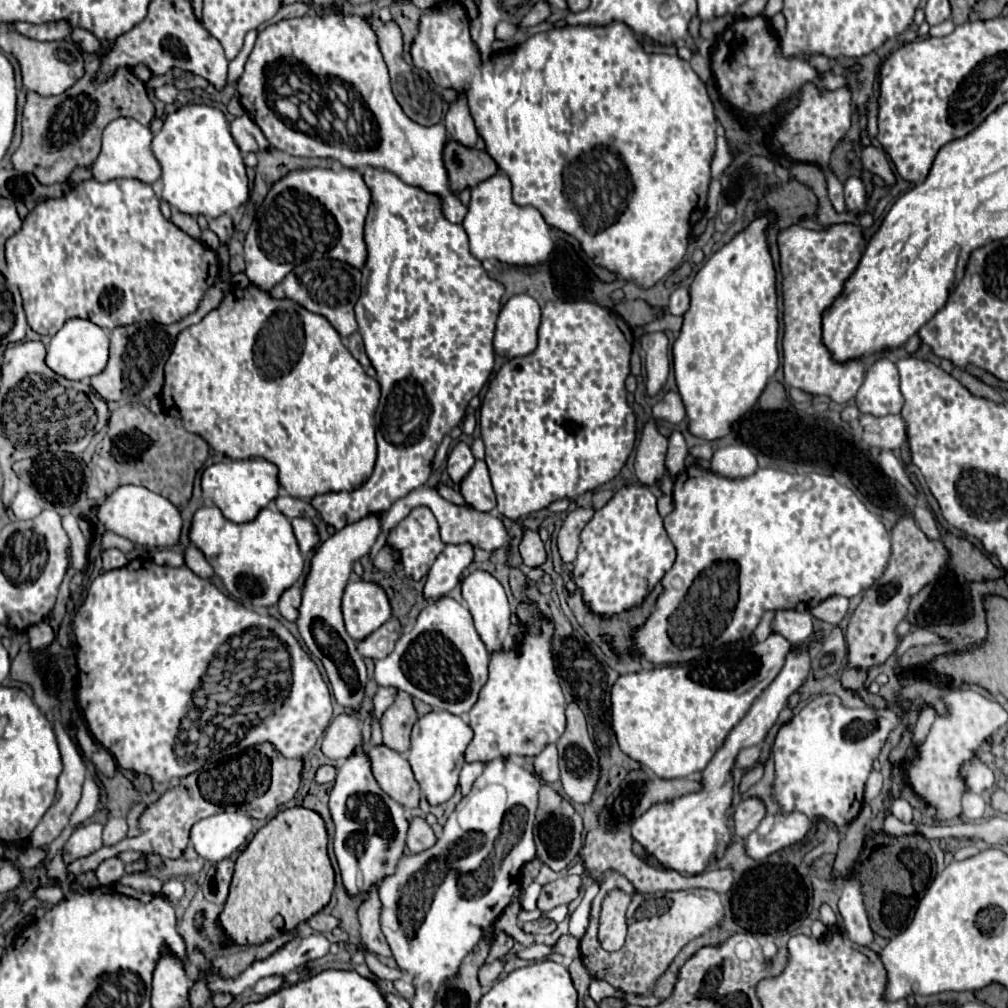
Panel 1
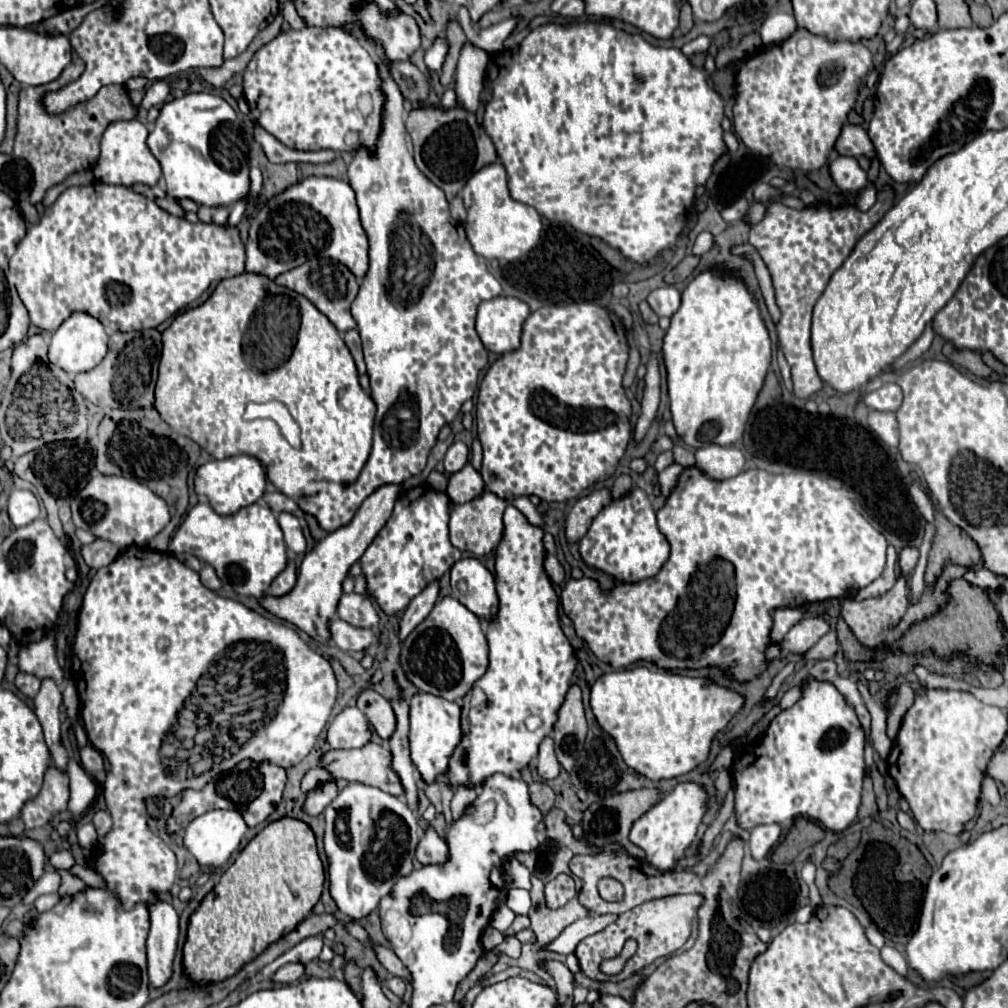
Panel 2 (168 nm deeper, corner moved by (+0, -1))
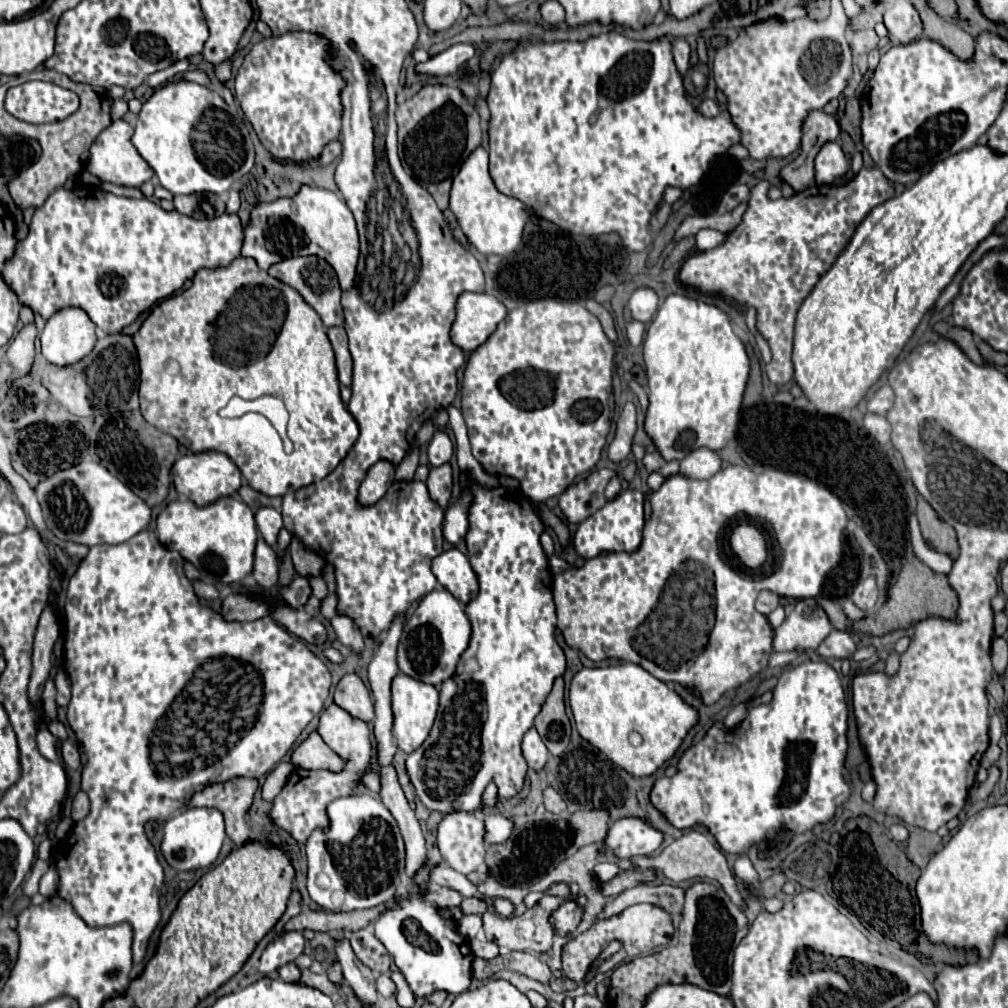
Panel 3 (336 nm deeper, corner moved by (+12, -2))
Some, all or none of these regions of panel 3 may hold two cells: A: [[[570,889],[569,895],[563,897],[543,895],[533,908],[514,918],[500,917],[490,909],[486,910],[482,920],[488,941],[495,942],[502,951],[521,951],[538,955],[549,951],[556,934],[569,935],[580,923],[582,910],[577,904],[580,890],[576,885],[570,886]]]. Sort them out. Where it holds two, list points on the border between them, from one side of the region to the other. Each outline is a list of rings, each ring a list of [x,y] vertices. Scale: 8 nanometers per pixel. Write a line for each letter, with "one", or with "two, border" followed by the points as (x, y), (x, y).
A: two, border (576, 904), (573, 901), (566, 901), (550, 916), (550, 921), (557, 933)

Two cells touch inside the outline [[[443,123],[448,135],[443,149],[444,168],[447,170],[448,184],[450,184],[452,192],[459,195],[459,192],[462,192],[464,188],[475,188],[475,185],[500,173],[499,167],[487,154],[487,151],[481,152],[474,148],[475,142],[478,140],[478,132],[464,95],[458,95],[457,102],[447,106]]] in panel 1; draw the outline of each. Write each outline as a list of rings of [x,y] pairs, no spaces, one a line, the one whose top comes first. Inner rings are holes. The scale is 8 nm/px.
[[[458,95],[457,102],[447,106],[443,123],[447,139],[458,141],[465,148],[475,147],[478,132],[464,95]]]
[[[449,140],[443,149],[444,168],[448,174],[448,184],[452,192],[459,195],[464,188],[475,188],[475,185],[500,173],[499,167],[487,151],[476,148],[465,148],[458,141]]]

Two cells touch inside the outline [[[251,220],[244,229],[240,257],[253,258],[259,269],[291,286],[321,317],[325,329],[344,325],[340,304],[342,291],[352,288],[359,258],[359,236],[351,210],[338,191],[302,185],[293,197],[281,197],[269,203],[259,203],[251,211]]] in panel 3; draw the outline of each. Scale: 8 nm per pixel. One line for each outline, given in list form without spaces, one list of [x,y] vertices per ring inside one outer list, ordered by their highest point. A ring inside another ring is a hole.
[[[302,185],[293,197],[281,197],[273,202],[257,204],[250,216],[249,225],[244,229],[240,257],[253,258],[259,269],[268,271],[269,267],[287,258],[318,256],[335,270],[342,291],[352,288],[356,278],[360,241],[355,218],[338,191]]]
[[[314,255],[287,258],[269,267],[268,274],[297,290],[303,300],[319,314],[325,329],[344,325],[344,314],[340,304],[342,288],[339,285],[339,279],[335,270],[323,258]]]

